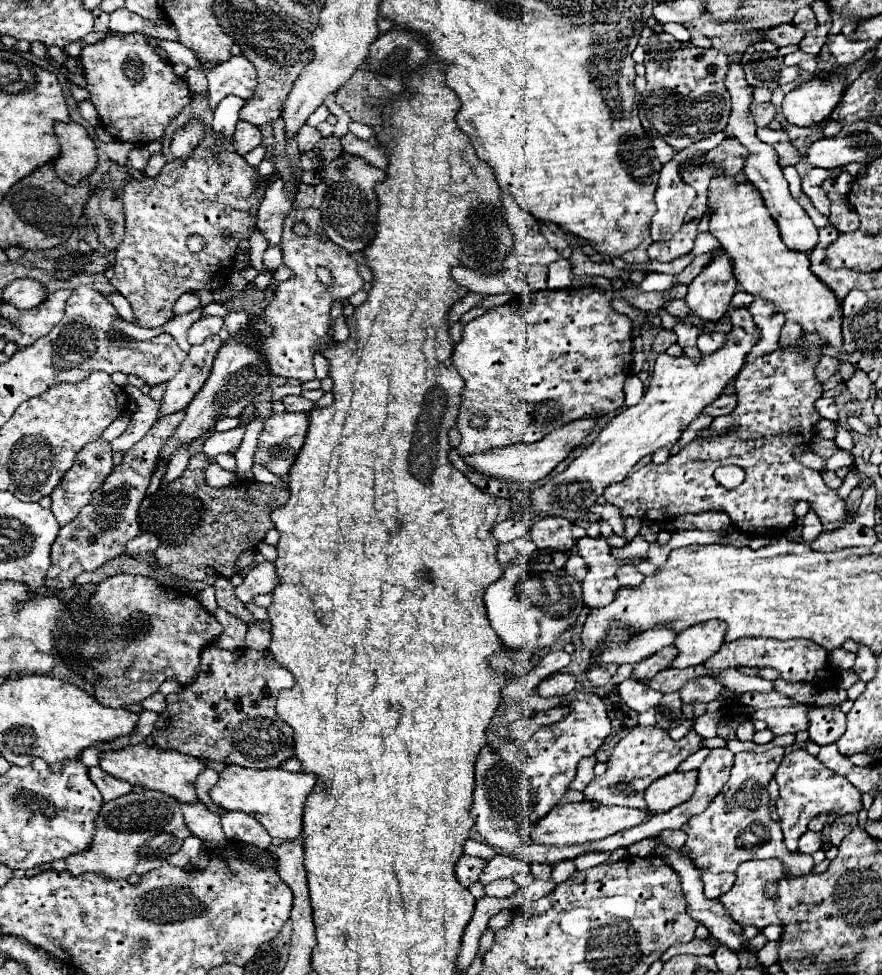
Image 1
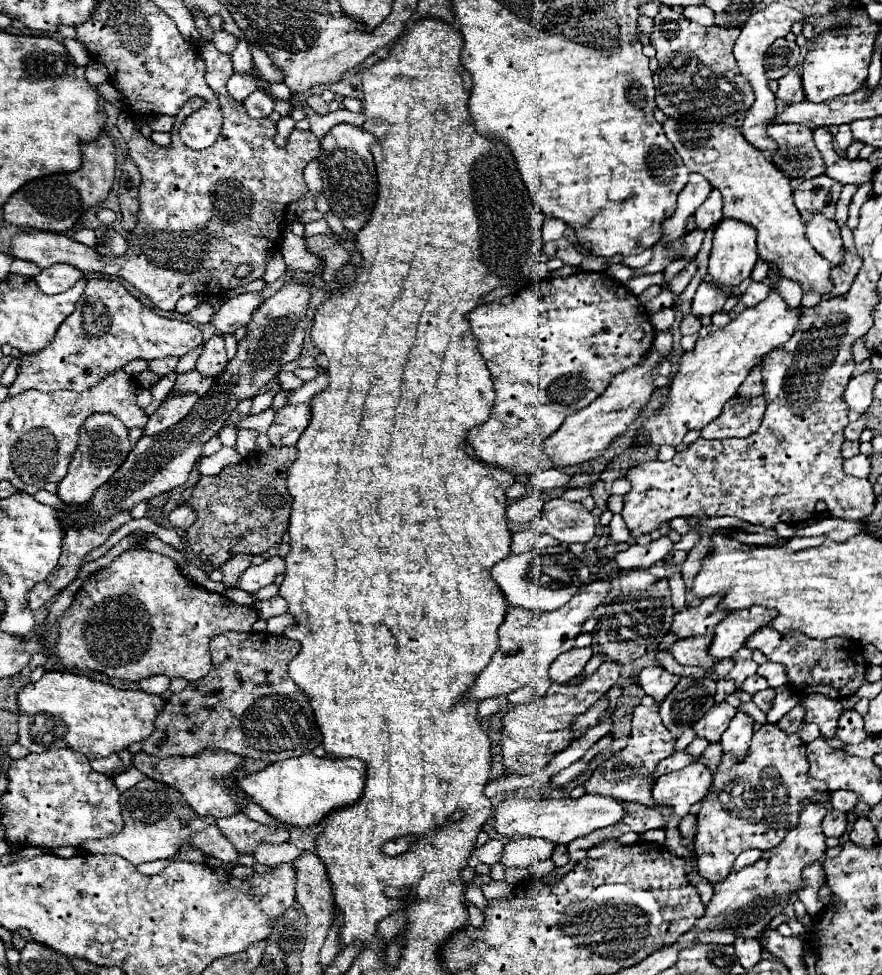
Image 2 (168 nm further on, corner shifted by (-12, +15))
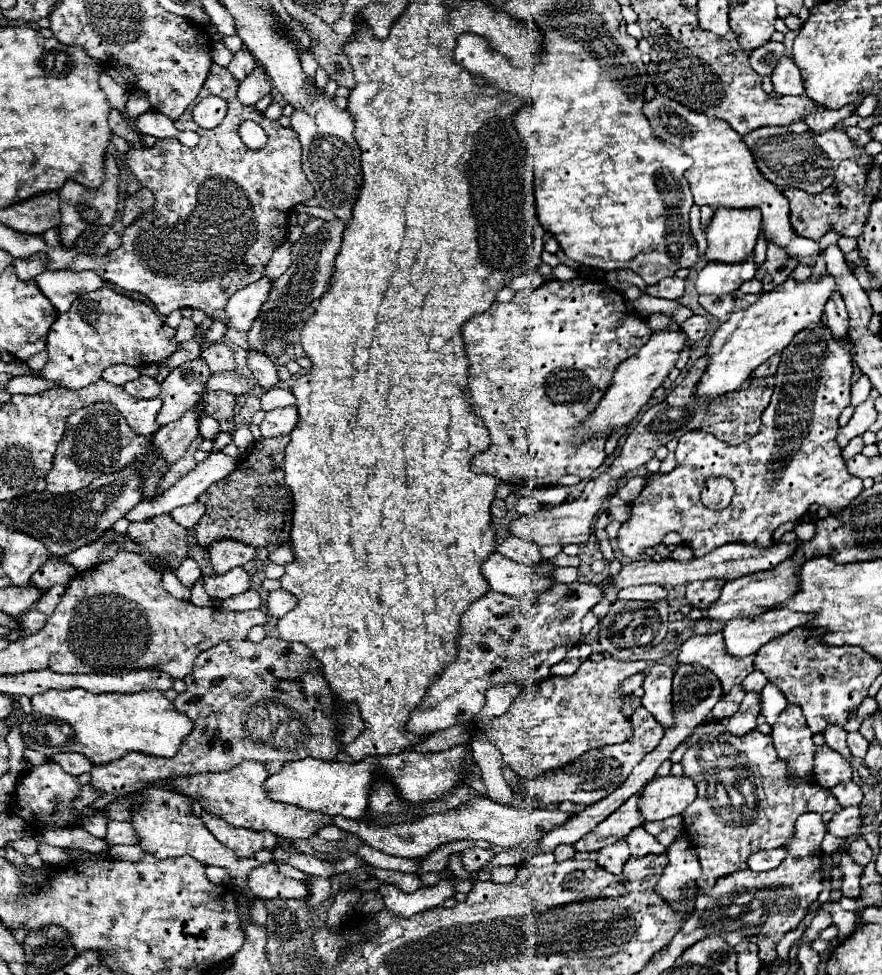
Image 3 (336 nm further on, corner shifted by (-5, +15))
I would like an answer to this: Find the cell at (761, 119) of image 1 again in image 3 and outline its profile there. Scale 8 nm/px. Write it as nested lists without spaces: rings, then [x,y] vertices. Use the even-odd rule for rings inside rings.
[[[783,57],[773,69],[773,85],[779,95],[803,95],[803,79],[791,57]]]

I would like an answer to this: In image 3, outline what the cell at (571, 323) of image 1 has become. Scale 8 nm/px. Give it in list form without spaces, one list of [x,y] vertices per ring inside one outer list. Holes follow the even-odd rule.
[[[575,277],[571,281],[545,281],[539,289],[517,291],[511,301],[495,301],[489,311],[471,317],[463,325],[465,353],[469,359],[469,395],[471,405],[483,425],[489,429],[491,445],[485,453],[471,461],[473,473],[487,473],[503,483],[523,485],[531,479],[543,479],[555,485],[563,475],[591,477],[605,459],[603,433],[583,437],[583,451],[569,445],[577,427],[597,409],[607,387],[611,385],[615,367],[633,357],[651,337],[645,319],[625,315],[625,299],[607,283]]]

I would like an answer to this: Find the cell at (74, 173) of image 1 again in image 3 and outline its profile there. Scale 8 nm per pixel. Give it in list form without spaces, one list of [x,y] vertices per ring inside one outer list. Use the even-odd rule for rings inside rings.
[[[107,155],[105,159],[105,181],[101,185],[101,189],[85,189],[83,185],[75,183],[75,181],[67,181],[63,185],[63,189],[59,191],[59,199],[61,199],[61,223],[59,223],[59,235],[61,235],[61,245],[65,247],[73,247],[75,239],[89,229],[91,225],[105,225],[109,227],[117,215],[117,201],[119,201],[119,167],[115,163],[115,159],[111,155]]]

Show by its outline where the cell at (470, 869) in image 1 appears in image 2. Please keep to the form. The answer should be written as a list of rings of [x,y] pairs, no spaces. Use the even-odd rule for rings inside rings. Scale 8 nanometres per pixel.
[[[490,839],[486,845],[482,847],[476,847],[468,859],[468,865],[472,869],[476,869],[478,865],[492,865],[492,863],[498,863],[502,857],[502,841],[498,839]]]

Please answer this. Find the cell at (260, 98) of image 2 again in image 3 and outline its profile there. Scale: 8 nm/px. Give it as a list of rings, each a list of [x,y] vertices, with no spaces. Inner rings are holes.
[[[257,63],[253,73],[245,77],[245,81],[241,81],[239,85],[239,101],[243,101],[243,105],[255,105],[261,97],[269,95],[269,91],[271,91],[271,81],[265,73],[265,67]]]

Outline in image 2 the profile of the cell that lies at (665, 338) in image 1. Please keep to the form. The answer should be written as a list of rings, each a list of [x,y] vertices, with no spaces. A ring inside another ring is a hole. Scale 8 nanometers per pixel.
[[[686,315],[686,317],[682,317],[682,321],[680,321],[680,325],[678,325],[678,329],[680,329],[682,335],[698,333],[700,327],[702,327],[702,325],[700,325],[700,319],[694,317],[694,315]]]

